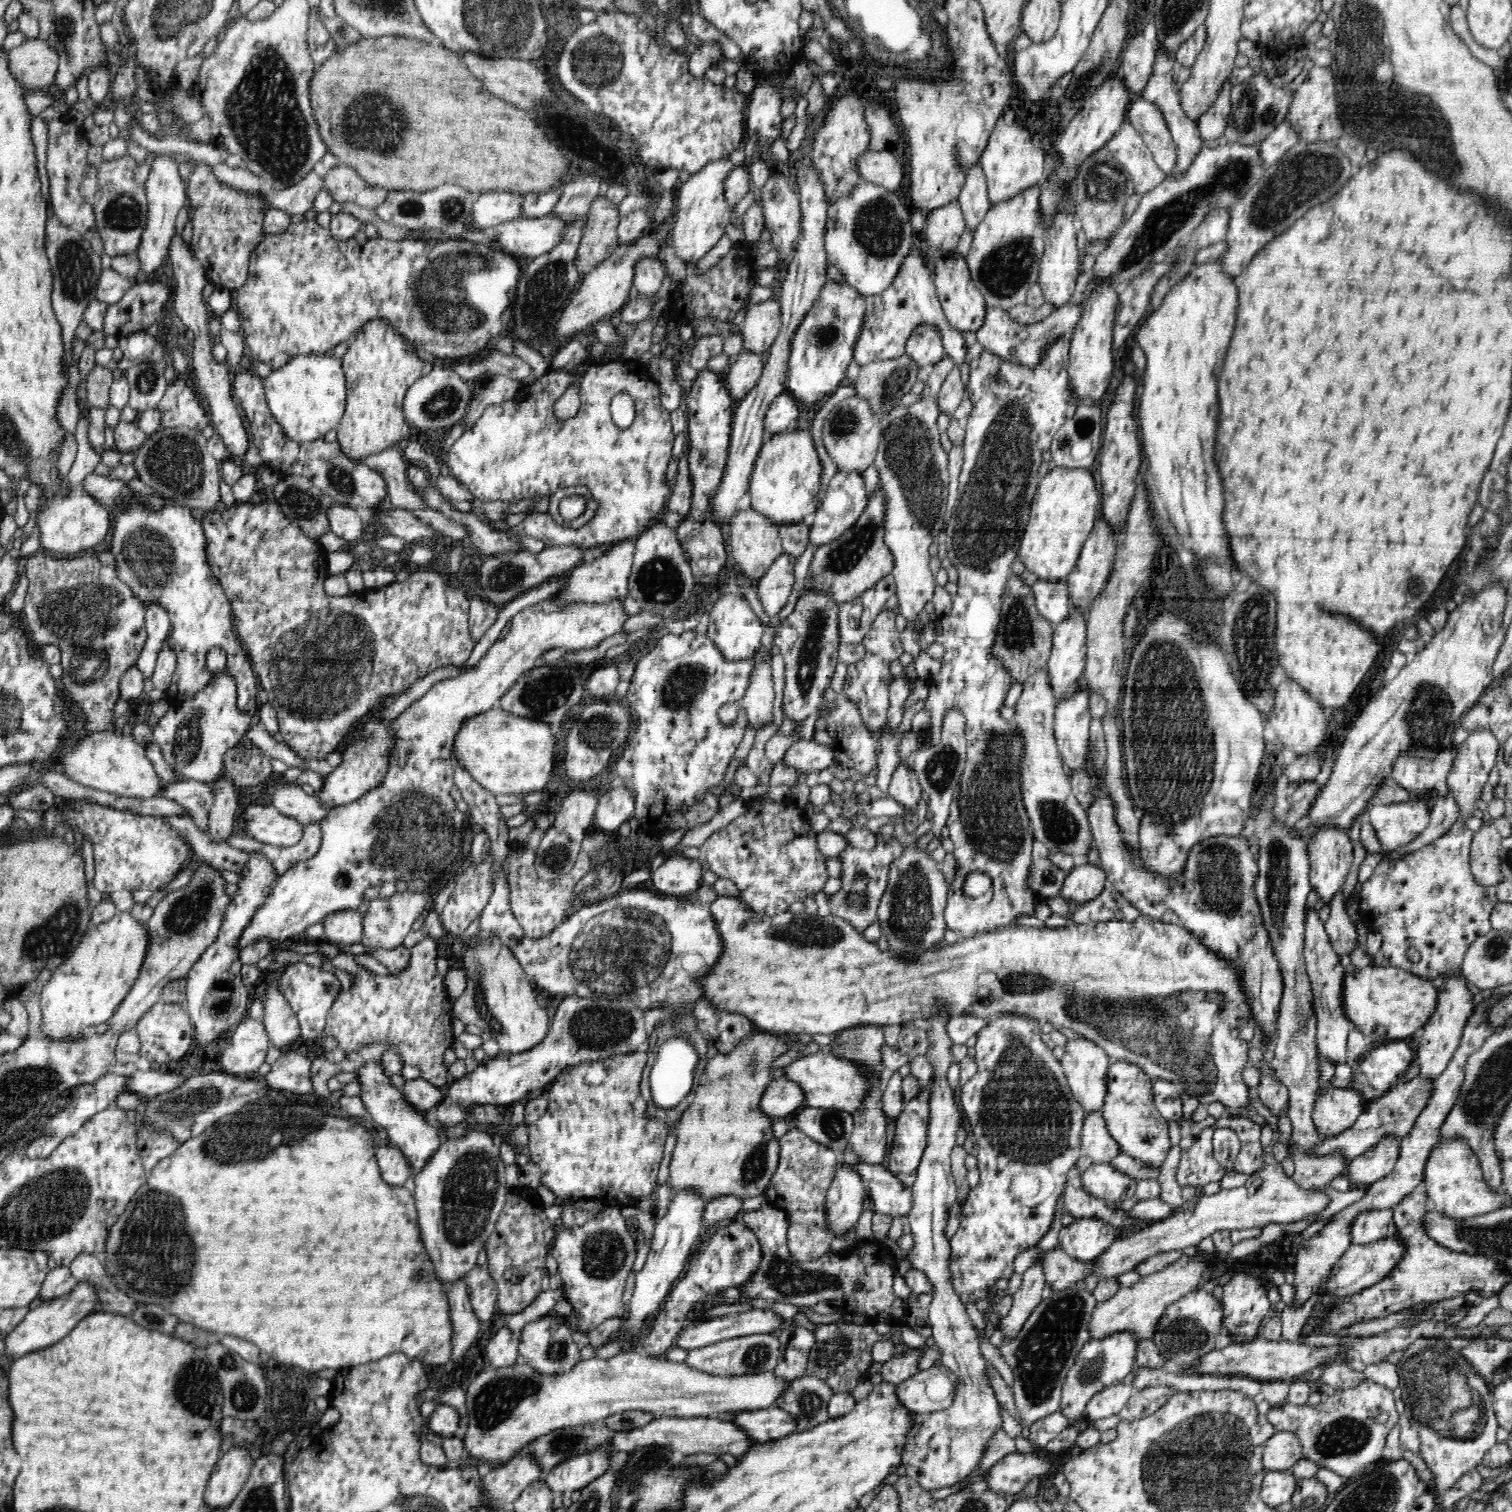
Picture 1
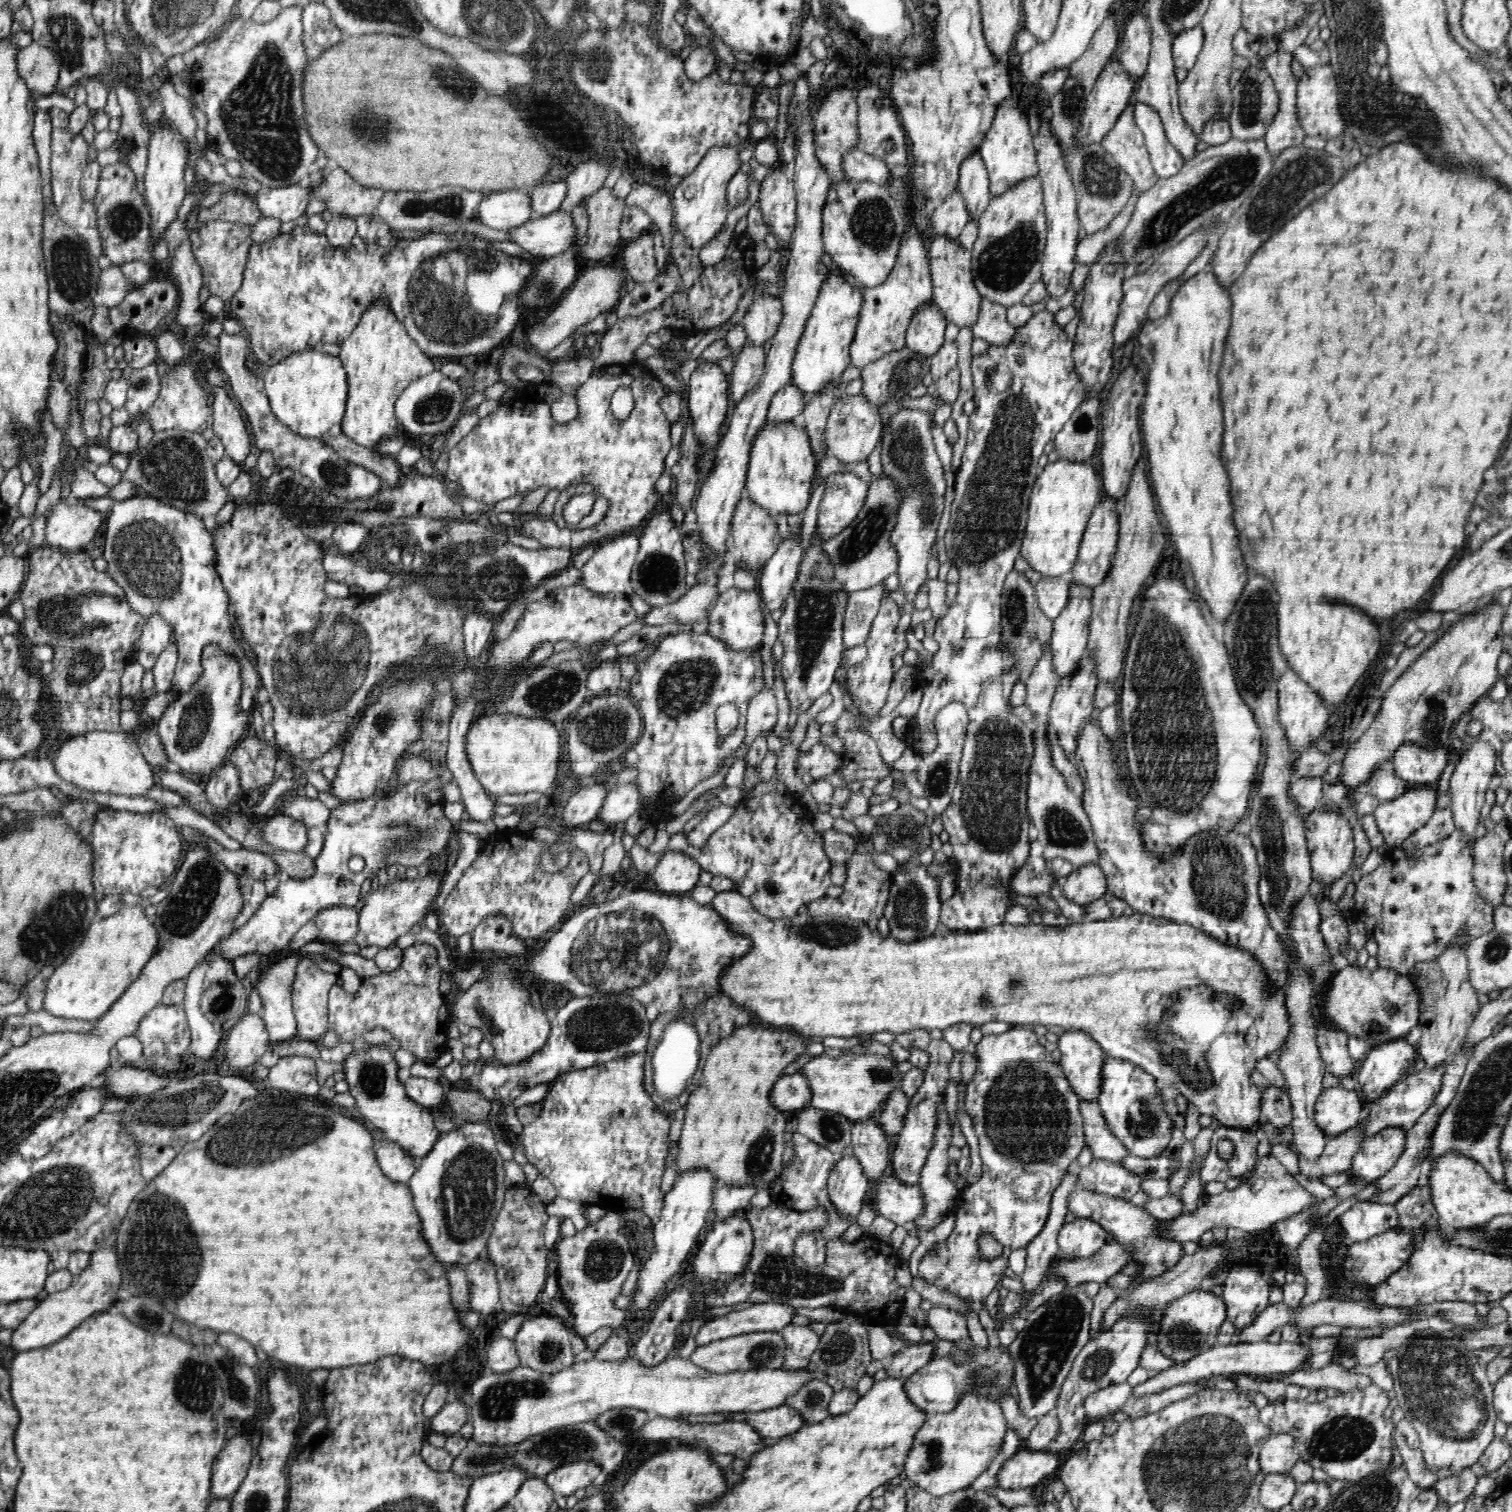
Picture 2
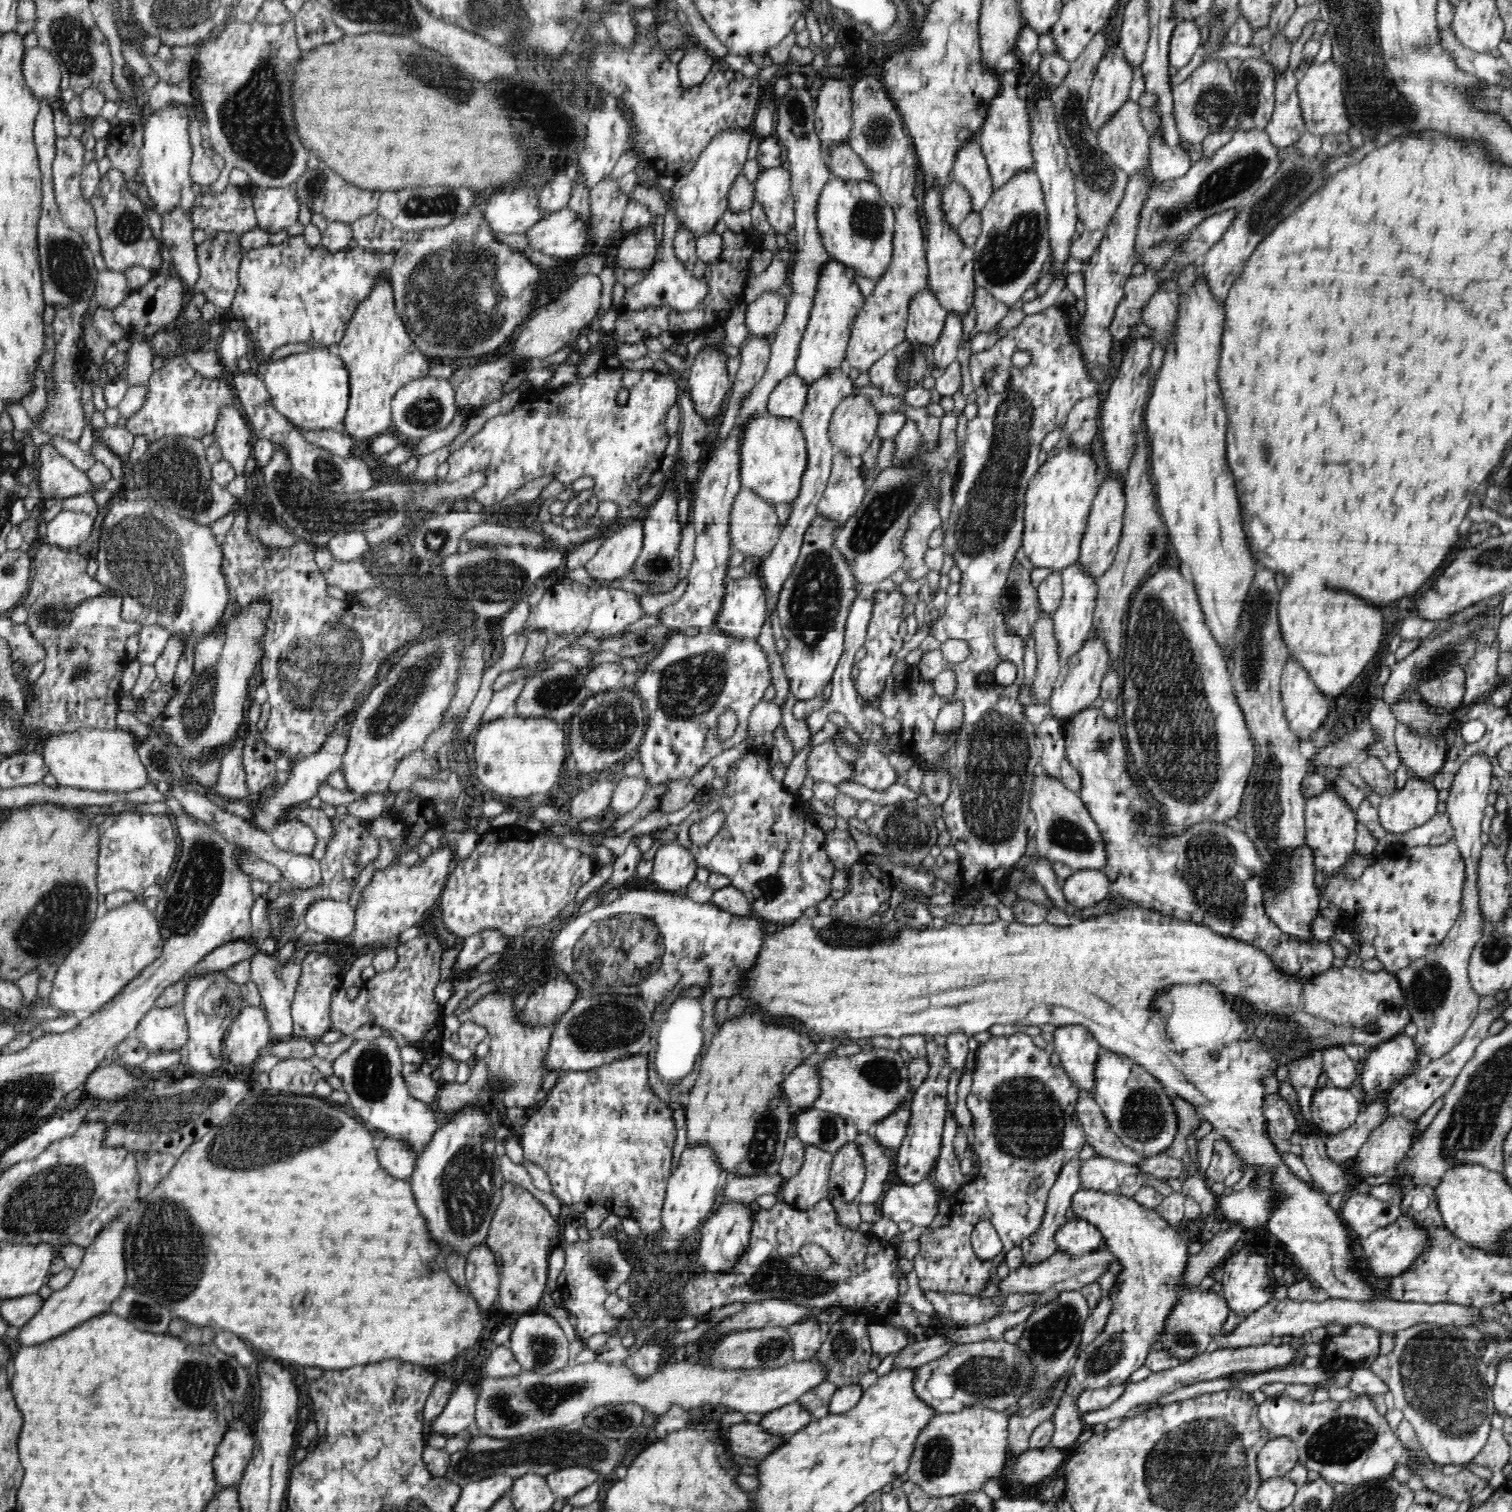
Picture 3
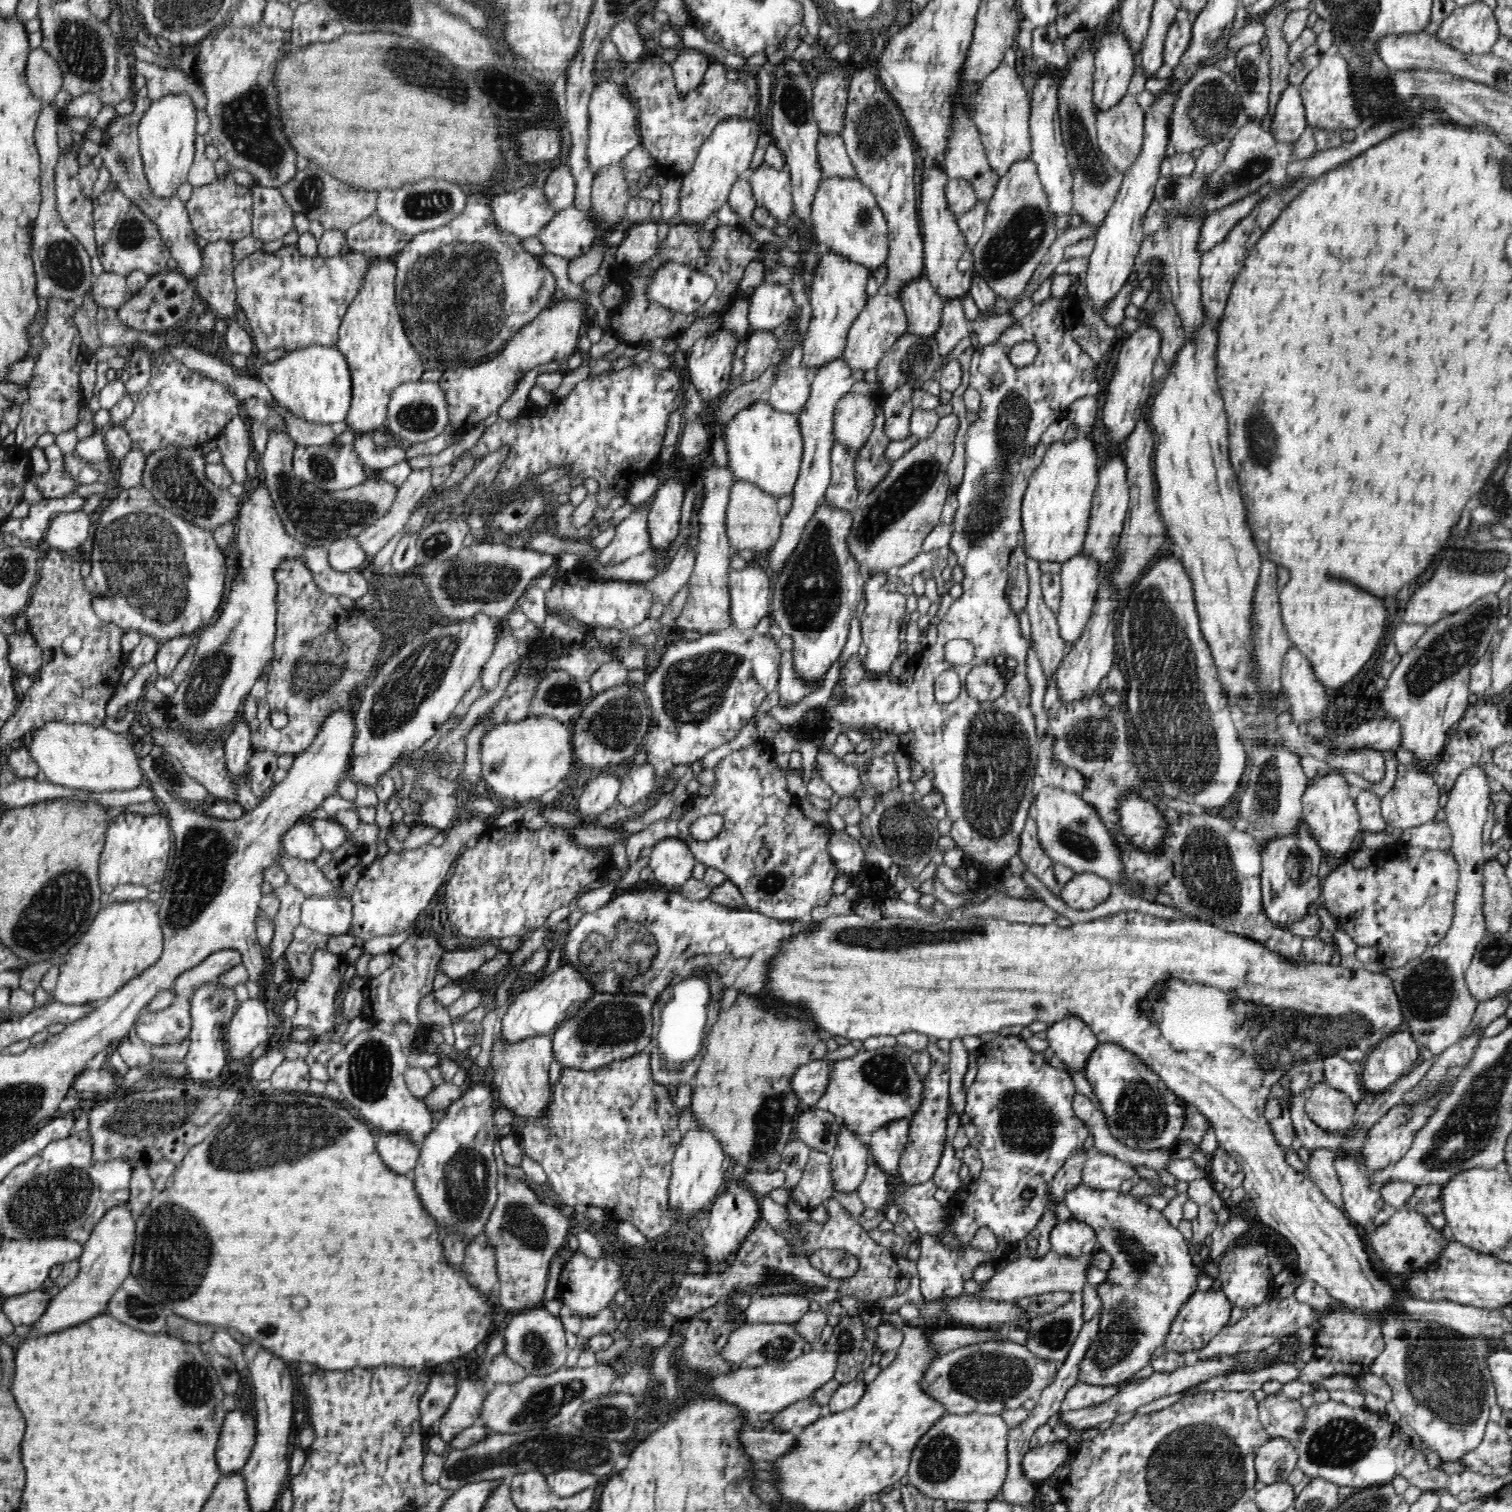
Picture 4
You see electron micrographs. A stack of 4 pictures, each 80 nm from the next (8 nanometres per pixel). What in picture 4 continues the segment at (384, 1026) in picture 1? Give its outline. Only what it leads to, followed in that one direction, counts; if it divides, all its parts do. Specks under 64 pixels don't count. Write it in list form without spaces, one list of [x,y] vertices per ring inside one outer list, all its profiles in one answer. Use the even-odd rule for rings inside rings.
[[[410,934],[392,954],[391,967],[382,974],[367,979],[366,984],[361,988],[364,997],[362,1016],[368,1020],[378,1020],[378,1025],[405,1022],[412,1026],[413,1030],[426,1030],[424,1023],[418,1021],[418,1005],[423,996],[433,992],[432,982],[437,974],[436,967],[445,954],[444,948],[434,938],[420,938]]]

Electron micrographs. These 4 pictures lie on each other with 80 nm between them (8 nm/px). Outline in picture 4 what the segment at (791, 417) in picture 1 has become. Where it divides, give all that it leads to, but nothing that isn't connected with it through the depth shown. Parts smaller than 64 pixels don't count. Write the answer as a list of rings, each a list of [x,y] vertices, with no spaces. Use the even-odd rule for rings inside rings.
[[[803,366],[784,368],[770,388],[767,401],[772,408],[785,414],[798,416],[810,394],[813,373]]]

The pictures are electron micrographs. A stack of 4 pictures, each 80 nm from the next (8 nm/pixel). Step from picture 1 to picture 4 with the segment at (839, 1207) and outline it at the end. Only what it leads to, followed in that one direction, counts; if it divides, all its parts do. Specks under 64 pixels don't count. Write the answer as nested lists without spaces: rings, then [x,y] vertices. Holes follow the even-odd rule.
[[[843,1124],[835,1151],[830,1156],[833,1190],[840,1195],[856,1192],[868,1168],[870,1147]]]

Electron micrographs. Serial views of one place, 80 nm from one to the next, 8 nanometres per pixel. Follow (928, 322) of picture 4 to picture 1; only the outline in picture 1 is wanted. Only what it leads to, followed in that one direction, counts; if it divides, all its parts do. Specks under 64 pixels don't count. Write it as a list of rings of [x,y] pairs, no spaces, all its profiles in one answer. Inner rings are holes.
[[[920,325],[908,337],[905,353],[916,361],[919,367],[941,361],[944,345],[940,340],[940,333],[936,332],[934,325]]]

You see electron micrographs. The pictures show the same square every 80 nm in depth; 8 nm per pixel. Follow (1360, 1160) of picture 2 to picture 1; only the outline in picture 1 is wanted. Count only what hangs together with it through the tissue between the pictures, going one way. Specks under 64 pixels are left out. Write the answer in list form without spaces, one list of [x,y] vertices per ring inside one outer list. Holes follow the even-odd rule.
[[[1386,1135],[1363,1155],[1352,1159],[1345,1176],[1354,1188],[1366,1188],[1387,1176],[1396,1165],[1401,1141],[1394,1135]]]

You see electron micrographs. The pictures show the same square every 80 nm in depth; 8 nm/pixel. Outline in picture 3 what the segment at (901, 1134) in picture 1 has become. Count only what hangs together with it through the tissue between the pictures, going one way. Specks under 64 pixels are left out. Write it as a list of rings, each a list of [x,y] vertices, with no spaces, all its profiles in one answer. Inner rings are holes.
[[[936,1041],[926,1044],[928,1059],[928,1074],[923,1083],[914,1090],[910,1102],[911,1114],[906,1128],[906,1134],[898,1148],[896,1173],[904,1184],[914,1185],[928,1178],[932,1164],[937,1162],[942,1146],[944,1122],[946,1122],[947,1090],[950,1080],[951,1066],[946,1046],[939,1046]]]

